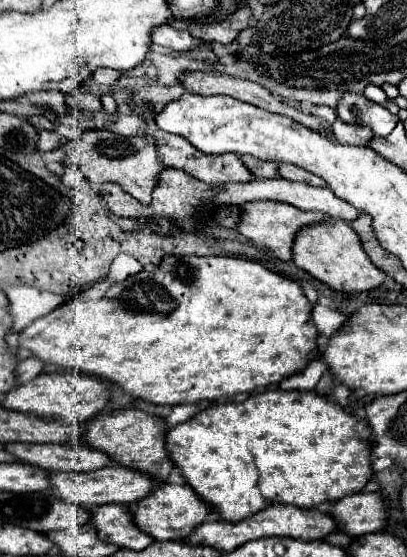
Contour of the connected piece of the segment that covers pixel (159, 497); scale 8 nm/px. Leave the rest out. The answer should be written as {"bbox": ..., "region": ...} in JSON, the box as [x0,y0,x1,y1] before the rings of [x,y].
{"bbox":[129,483,211,541],"region":[[[159,483],[155,491],[151,491],[141,501],[129,505],[129,513],[135,521],[135,525],[155,537],[157,541],[165,539],[183,539],[187,537],[197,525],[201,525],[203,517],[211,509],[195,495],[195,491],[189,485],[171,485],[171,483]]]}

